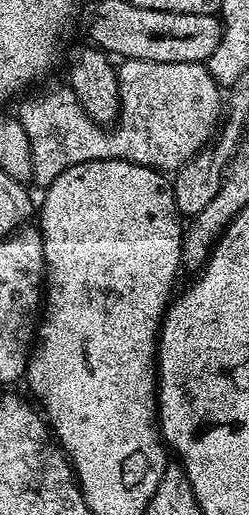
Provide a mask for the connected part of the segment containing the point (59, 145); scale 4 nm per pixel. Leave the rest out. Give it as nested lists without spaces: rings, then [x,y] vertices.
[[[127,59],[119,62],[116,70],[120,109],[116,122],[109,129],[92,121],[92,117],[84,113],[76,93],[68,85],[43,86],[39,95],[30,93],[21,100],[23,103],[19,105],[18,111],[16,110],[16,118],[24,125],[24,133],[28,133],[28,145],[32,145],[33,182],[39,183],[39,188],[49,187],[52,181],[56,181],[56,177],[60,177],[60,173],[64,173],[64,169],[97,159],[123,159],[129,163],[151,167],[154,171],[173,173],[213,140],[224,115],[224,95],[205,66],[197,63]]]

